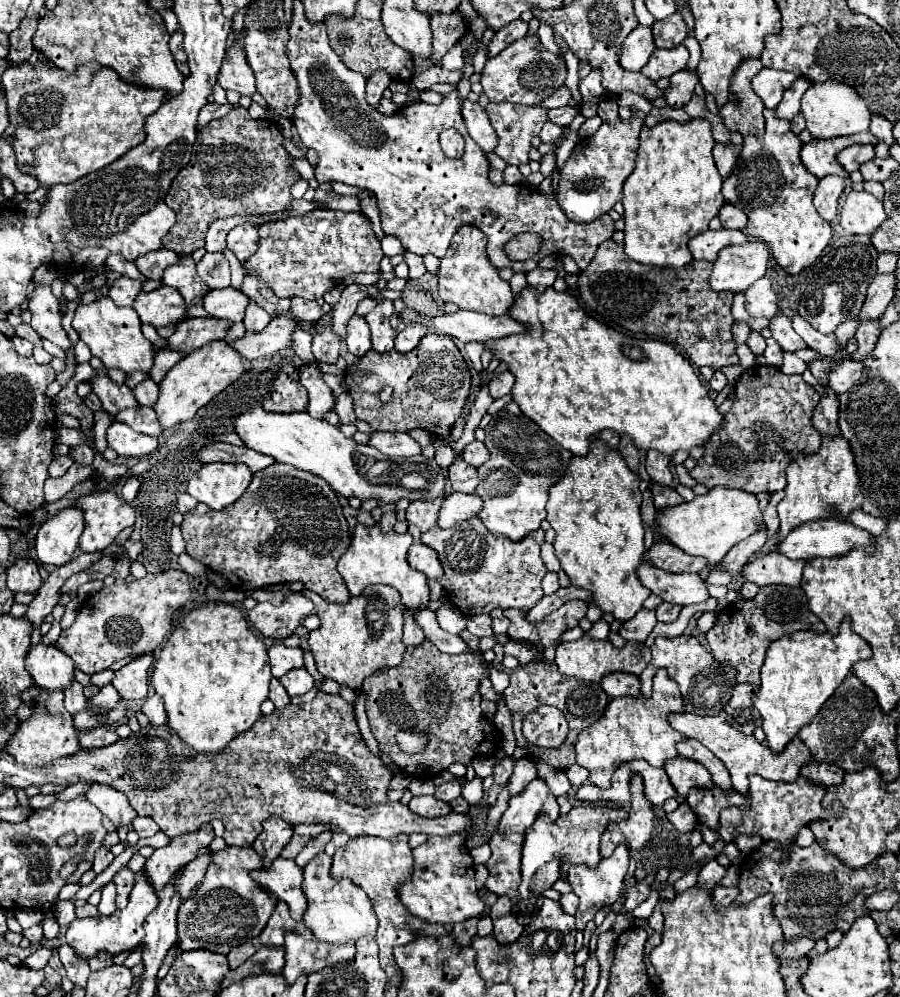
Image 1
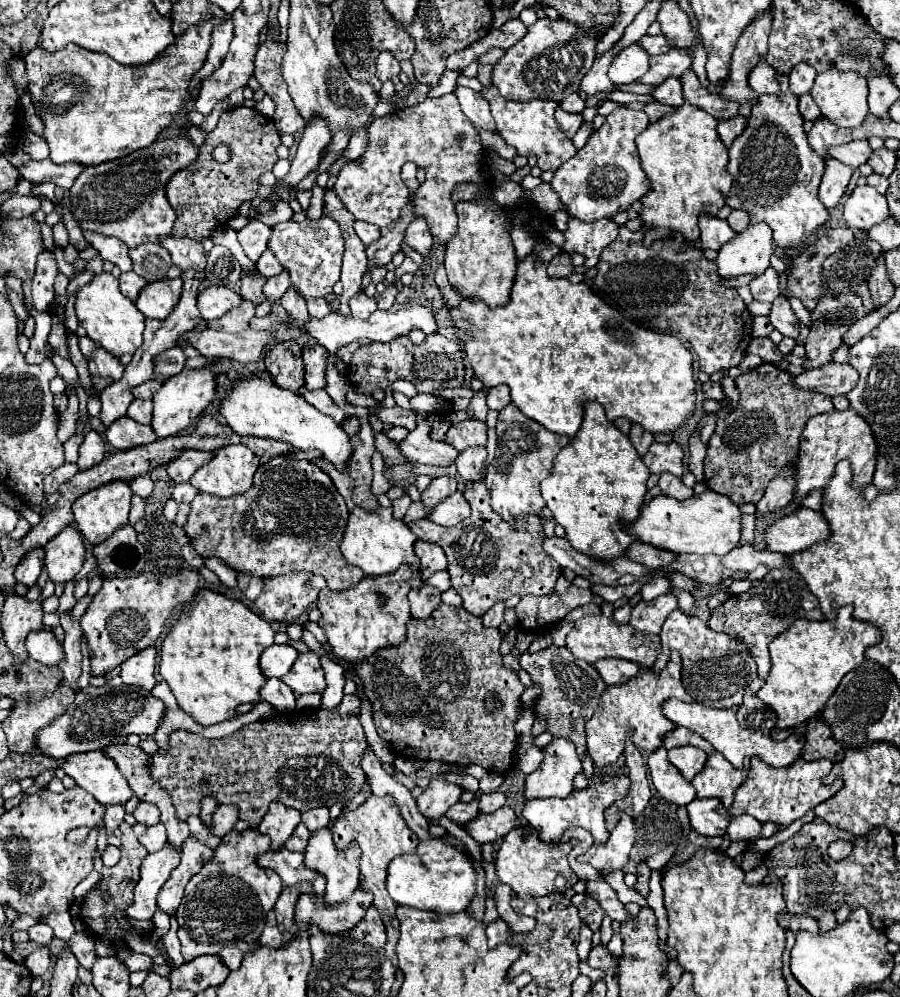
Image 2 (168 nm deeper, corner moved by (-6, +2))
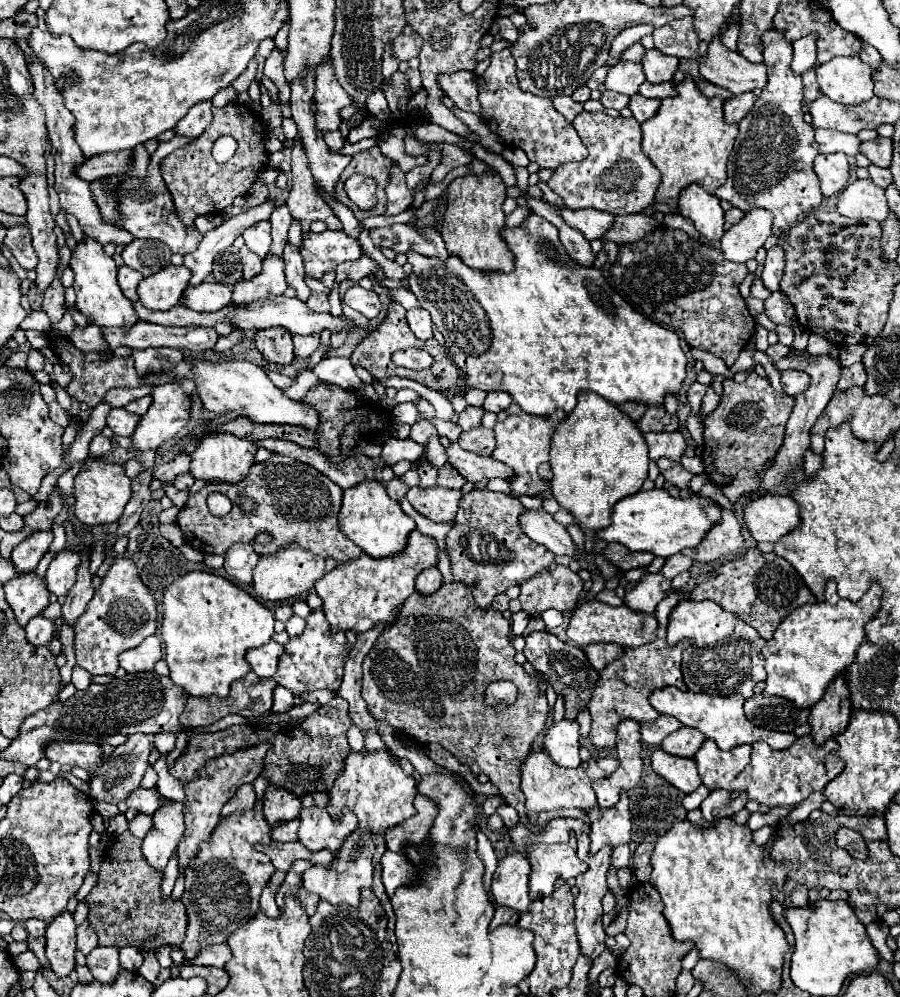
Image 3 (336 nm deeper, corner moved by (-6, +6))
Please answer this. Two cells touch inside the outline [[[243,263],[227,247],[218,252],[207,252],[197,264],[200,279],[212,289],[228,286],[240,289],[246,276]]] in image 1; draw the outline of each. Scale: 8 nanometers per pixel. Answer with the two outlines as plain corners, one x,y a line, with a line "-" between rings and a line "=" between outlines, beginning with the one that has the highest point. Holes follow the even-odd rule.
227,247
222,250
226,259
228,259
230,264
230,286
234,287
234,289
240,289
243,283
243,279
246,276
246,271
243,268
243,263
228,249
=
223,251
207,252
197,264
200,279
212,289
224,289
230,286
230,264

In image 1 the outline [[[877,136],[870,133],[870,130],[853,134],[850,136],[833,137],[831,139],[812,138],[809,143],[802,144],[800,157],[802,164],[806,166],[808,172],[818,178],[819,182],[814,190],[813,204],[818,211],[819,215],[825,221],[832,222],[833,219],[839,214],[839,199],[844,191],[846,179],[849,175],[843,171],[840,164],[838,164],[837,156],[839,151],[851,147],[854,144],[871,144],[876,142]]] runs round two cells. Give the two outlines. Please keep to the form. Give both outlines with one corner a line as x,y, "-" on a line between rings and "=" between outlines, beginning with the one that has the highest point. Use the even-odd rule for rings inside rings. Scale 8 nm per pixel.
870,130
831,139
812,138
806,145
802,144
800,157
808,172
818,180
826,175
838,175
847,179
849,175
838,164
839,151
854,144
871,144
876,140
877,136
870,133
=
838,175
821,177
813,195
813,204
825,221
832,222
839,214
839,199
844,191
846,179

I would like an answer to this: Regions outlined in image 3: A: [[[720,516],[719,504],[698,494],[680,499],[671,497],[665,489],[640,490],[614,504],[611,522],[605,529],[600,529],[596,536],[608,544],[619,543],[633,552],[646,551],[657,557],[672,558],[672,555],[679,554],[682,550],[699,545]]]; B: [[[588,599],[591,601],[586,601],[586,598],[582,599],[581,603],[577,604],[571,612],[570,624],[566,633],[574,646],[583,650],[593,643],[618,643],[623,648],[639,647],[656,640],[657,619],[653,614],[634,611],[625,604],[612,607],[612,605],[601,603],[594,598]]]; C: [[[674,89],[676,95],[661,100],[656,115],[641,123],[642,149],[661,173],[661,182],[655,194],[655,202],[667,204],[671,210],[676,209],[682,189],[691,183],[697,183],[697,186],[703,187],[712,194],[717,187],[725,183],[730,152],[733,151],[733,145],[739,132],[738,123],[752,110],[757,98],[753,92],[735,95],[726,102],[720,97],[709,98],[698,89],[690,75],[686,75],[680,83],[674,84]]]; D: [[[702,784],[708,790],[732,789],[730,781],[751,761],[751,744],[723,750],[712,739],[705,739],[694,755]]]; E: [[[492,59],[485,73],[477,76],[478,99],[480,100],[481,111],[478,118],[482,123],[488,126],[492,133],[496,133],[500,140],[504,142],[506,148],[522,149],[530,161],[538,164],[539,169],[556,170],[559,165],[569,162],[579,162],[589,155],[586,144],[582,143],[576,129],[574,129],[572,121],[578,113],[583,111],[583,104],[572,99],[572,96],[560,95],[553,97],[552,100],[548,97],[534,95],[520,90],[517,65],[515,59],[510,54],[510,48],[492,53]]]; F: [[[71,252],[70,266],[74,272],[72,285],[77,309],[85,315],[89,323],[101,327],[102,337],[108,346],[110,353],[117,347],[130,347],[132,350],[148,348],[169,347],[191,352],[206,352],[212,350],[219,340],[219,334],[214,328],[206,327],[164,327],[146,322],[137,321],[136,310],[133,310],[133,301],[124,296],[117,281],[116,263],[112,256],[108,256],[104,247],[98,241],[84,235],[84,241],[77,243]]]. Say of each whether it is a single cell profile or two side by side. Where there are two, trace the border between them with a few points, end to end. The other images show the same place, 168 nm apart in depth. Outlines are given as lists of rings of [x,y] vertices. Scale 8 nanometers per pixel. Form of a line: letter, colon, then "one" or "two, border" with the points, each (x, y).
A: one
B: one
C: two, border (725, 102), (722, 105), (723, 117), (728, 122), (737, 123)
D: one
E: two, border (552, 100), (552, 105), (571, 122)
F: two, border (137, 322), (129, 327), (107, 326), (103, 330)

